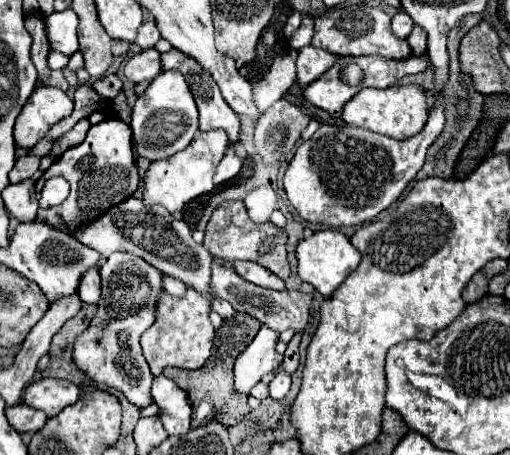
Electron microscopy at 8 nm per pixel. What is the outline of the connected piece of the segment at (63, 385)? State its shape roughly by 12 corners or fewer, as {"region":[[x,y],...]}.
{"region":[[62,379],[26,387],[24,403],[58,415],[78,399],[78,387]]}

